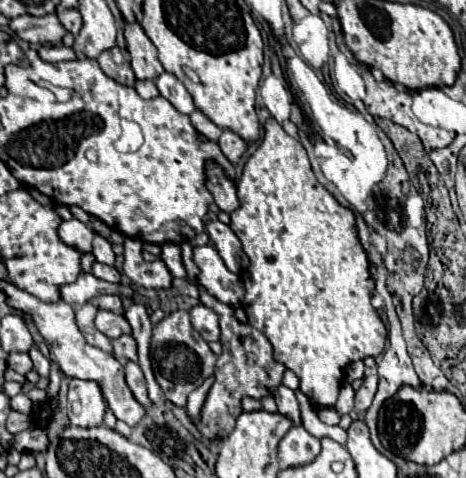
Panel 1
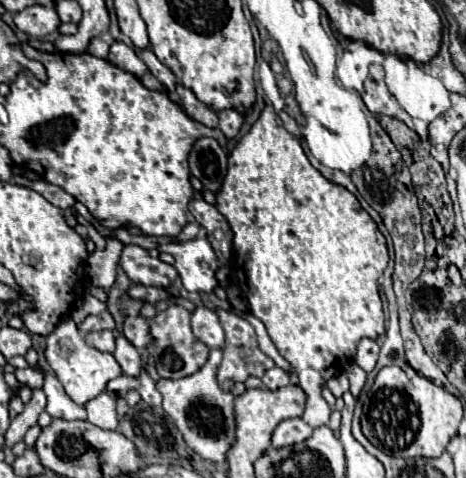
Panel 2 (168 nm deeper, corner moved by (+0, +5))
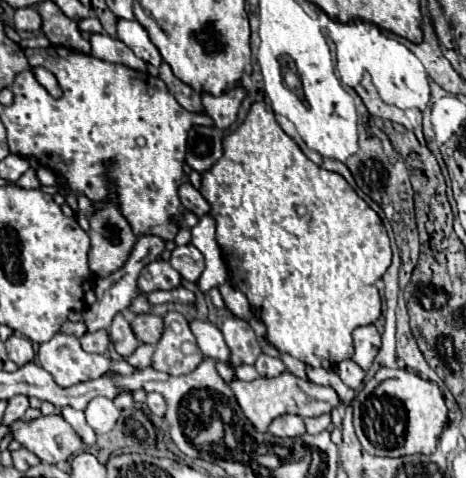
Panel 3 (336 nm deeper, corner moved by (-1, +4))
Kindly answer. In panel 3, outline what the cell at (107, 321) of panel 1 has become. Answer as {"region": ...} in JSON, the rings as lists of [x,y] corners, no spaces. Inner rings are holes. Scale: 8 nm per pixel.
{"region":[[[80,320],[80,322],[64,322],[62,328],[60,328],[60,332],[82,338],[82,336],[86,334],[86,322],[84,322],[84,320]]]}

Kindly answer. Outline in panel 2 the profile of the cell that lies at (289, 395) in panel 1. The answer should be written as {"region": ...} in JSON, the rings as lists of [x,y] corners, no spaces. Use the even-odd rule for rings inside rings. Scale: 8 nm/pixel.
{"region":[[[271,367],[271,369],[265,371],[265,375],[261,377],[261,381],[269,389],[279,389],[279,387],[289,385],[289,375],[281,367]]]}

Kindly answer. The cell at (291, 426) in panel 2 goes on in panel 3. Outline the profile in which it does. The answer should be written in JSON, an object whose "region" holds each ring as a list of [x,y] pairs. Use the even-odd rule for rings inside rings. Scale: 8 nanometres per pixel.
{"region":[[[286,414],[286,416],[280,416],[276,418],[270,428],[268,428],[270,434],[278,436],[278,438],[298,438],[306,432],[306,426],[302,422],[300,416],[292,416],[292,414]]]}

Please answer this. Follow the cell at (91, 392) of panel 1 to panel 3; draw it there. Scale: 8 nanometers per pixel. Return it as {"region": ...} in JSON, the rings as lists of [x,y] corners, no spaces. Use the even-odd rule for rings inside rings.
{"region":[[[58,332],[52,340],[40,344],[38,358],[40,358],[42,368],[48,370],[52,374],[54,382],[62,388],[74,386],[78,382],[100,378],[108,372],[120,372],[120,374],[132,374],[134,372],[134,366],[130,366],[126,360],[114,360],[114,358],[110,358],[110,354],[88,354],[88,352],[84,352],[78,338],[74,338],[70,334],[62,334],[62,332]]]}

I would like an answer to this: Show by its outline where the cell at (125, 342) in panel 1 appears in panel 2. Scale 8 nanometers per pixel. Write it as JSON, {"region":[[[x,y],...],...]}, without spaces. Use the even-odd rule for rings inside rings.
{"region":[[[127,317],[125,319],[125,327],[123,327],[123,335],[137,347],[137,349],[145,349],[153,345],[153,337],[149,331],[149,323],[145,317]]]}

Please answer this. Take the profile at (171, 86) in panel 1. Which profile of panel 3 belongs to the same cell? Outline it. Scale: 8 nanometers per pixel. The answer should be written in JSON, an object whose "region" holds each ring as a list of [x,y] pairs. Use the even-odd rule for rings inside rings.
{"region":[[[118,20],[118,38],[144,62],[152,66],[162,64],[162,56],[158,48],[150,42],[146,30],[138,22],[128,22],[128,20]]]}

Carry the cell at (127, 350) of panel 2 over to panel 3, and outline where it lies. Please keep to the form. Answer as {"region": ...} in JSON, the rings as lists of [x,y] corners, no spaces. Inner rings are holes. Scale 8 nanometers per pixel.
{"region":[[[118,314],[110,326],[110,340],[114,344],[114,350],[118,356],[128,358],[134,354],[134,350],[140,346],[140,342],[136,340],[128,320],[124,318],[124,314]]]}

